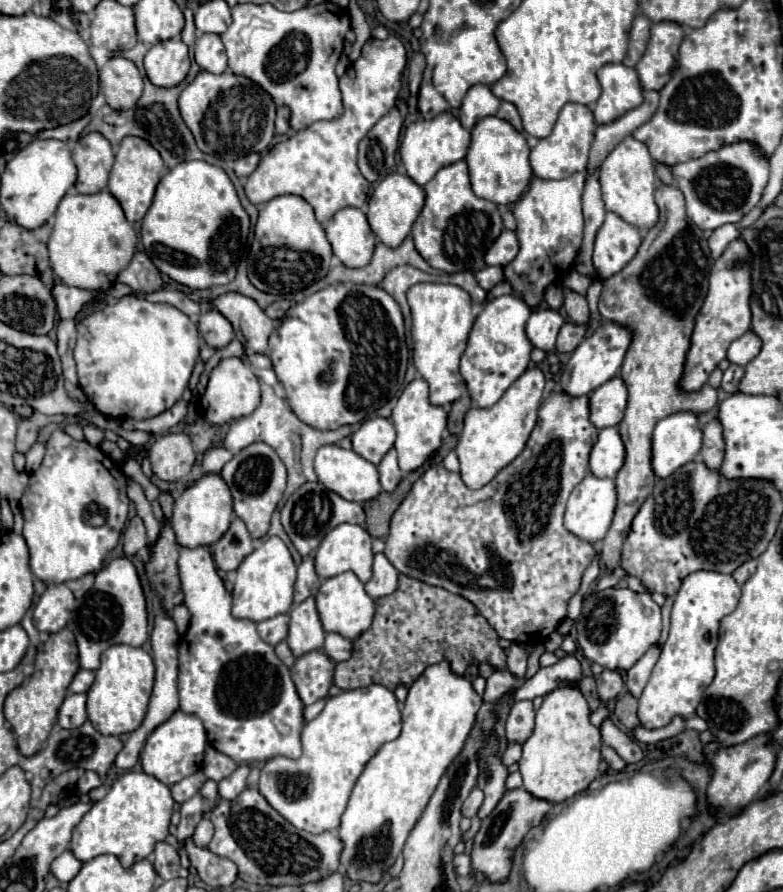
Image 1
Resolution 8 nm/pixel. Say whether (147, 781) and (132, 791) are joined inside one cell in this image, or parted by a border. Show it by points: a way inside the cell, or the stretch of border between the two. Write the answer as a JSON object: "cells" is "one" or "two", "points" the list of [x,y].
{"cells":"one","points":[[137,786]]}

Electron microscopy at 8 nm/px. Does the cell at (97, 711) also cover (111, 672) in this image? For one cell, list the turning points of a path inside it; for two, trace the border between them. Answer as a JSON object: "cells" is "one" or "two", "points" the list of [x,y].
{"cells":"one","points":[[111,689]]}

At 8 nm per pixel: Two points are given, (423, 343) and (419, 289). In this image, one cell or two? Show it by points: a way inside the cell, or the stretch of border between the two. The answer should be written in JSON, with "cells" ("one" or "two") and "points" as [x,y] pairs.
{"cells":"one","points":[[421,316]]}

